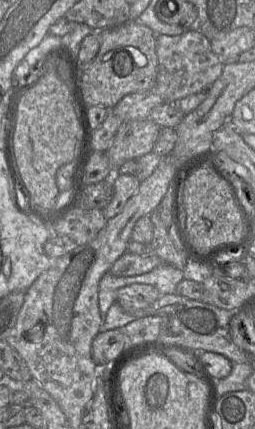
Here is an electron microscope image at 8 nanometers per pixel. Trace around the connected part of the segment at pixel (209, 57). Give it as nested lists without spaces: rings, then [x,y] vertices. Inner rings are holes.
[[[196,28],[176,36],[157,35],[156,54],[158,66],[155,92],[164,102],[172,104],[186,96],[206,92],[221,75],[225,63],[212,51],[210,39]]]

